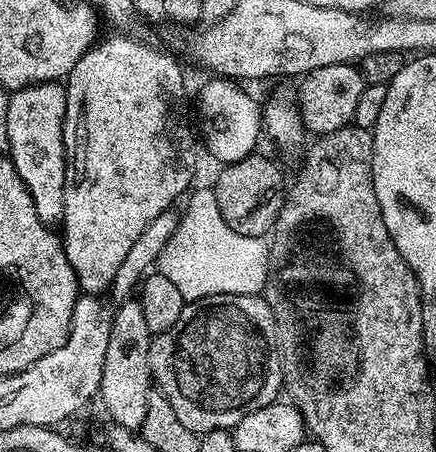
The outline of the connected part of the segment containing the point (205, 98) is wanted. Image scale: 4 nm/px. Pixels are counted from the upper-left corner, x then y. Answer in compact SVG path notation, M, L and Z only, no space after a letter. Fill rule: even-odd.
M212 78L212 81L200 92L200 128L204 131L204 140L208 143L208 152L221 165L233 164L257 151L256 143L262 140L262 108L248 92L243 92L239 83L227 78Z

